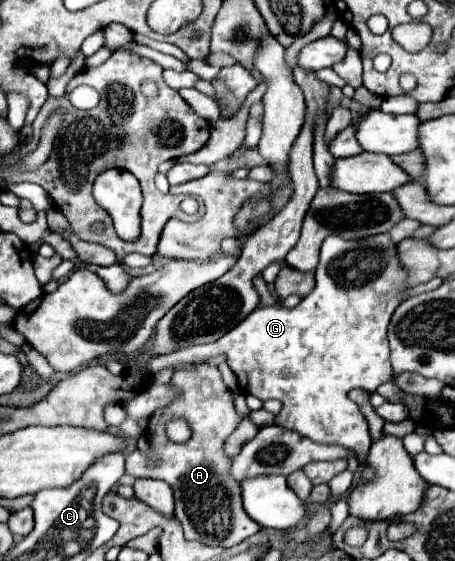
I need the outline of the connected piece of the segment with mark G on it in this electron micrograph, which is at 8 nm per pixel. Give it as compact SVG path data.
M335 234L327 236L321 246L321 258L315 274L315 288L295 308L289 310L281 304L257 308L217 342L191 346L171 352L167 356L158 356L150 360L143 371L155 374L167 366L179 368L187 364L201 364L209 358L219 356L223 350L229 368L237 374L239 384L243 384L243 390L247 394L253 394L261 400L275 398L283 404L281 412L275 418L277 426L295 430L319 444L337 444L351 448L355 454L359 454L359 460L363 464L367 460L371 436L365 416L361 414L357 404L351 404L347 392L351 388L363 388L367 392L373 392L377 390L377 386L393 378L389 364L387 326L395 308L405 300L403 294L409 286L403 286L403 270L399 270L397 244L391 242L389 234L373 234L371 238L361 240L343 240Z

